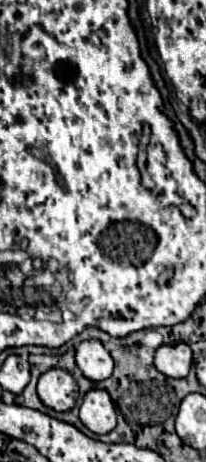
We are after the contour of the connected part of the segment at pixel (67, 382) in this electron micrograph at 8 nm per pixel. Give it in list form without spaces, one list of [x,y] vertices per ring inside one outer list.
[[[52,367],[38,379],[38,397],[54,411],[70,411],[78,397],[78,383],[70,371]]]

